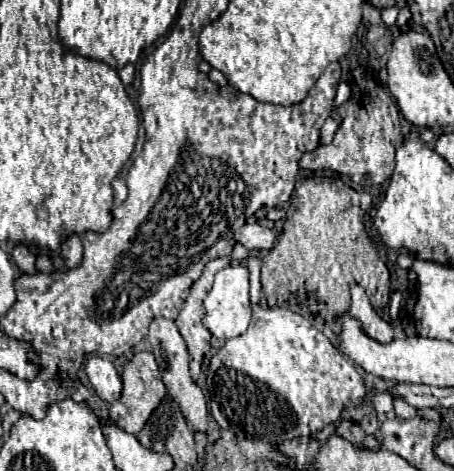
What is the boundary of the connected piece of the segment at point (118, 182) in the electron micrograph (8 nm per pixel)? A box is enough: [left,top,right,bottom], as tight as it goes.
[113,178,127,206]

